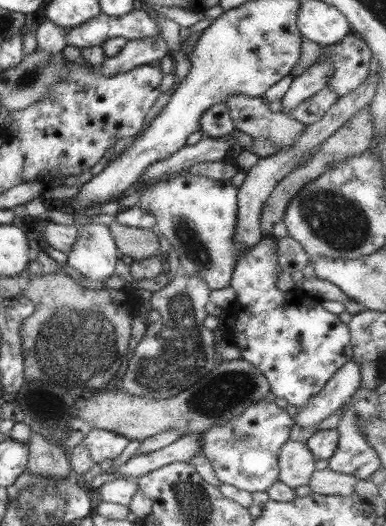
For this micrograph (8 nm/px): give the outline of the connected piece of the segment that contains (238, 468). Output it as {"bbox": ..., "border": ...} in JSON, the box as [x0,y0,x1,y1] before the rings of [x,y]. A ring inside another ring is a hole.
{"bbox":[200,401,293,493],"border":[[[257,401],[228,422],[213,425],[200,433],[200,453],[210,462],[220,483],[248,493],[266,491],[277,480],[278,452],[280,446],[288,440],[292,425],[293,419],[285,409],[276,406],[274,402]]]}

